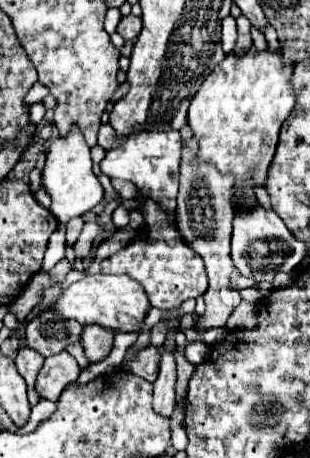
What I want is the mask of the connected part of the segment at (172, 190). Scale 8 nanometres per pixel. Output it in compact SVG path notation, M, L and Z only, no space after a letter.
M176 130L170 132L140 132L128 138L120 148L108 150L100 168L110 178L130 180L138 188L138 198L144 204L148 232L138 234L128 246L102 262L104 274L126 274L140 282L154 308L176 310L190 296L204 294L208 278L202 258L184 244L176 228L176 194L178 194L178 164L182 140Z

